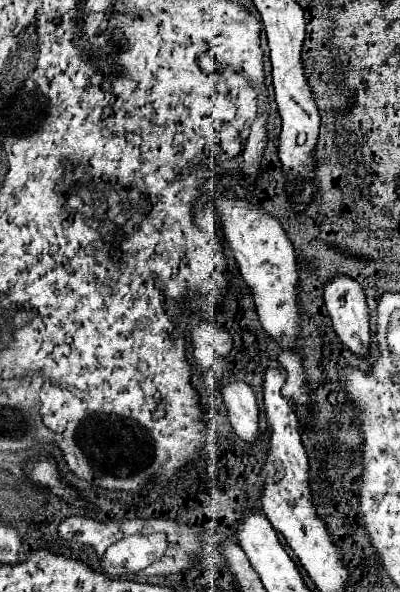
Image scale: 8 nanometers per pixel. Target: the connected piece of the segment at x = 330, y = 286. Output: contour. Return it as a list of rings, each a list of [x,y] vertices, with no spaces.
[[[335,277],[325,285],[325,305],[333,321],[333,329],[341,343],[355,355],[355,357],[365,357],[369,353],[371,345],[371,329],[369,329],[369,313],[367,313],[367,303],[365,303],[365,291],[361,285],[349,277]]]

